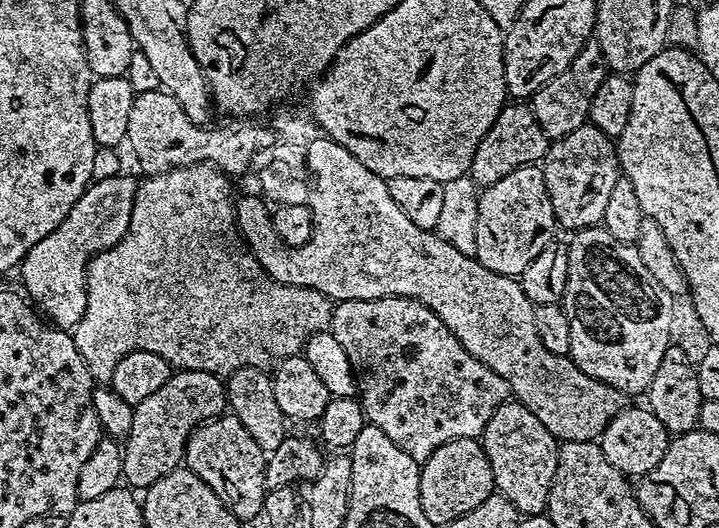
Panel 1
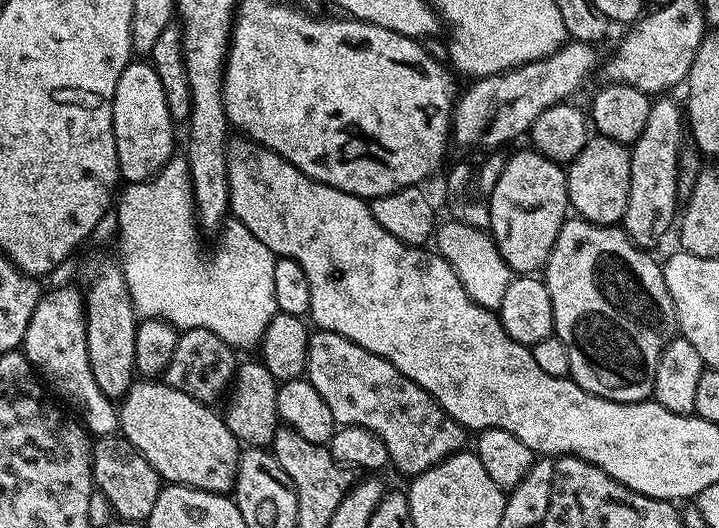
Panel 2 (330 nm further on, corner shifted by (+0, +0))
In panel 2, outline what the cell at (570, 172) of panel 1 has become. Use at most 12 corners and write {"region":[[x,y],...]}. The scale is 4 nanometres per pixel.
{"region":[[597,135],[567,165],[579,219],[616,226],[632,182],[632,153]]}

